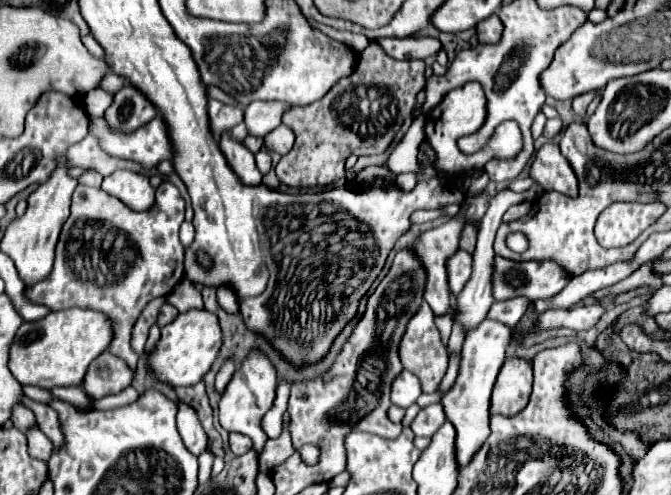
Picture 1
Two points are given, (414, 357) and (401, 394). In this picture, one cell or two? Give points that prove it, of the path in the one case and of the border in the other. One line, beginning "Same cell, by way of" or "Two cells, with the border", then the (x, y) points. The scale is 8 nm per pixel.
Two cells, with the border (404, 370), (410, 371), (412, 372), (412, 374), (418, 376), (421, 382), (423, 393)

